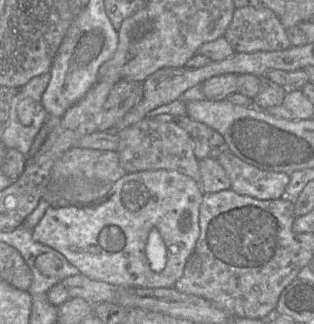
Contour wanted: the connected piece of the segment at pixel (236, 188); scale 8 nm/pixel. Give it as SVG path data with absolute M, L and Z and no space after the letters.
M226 148L216 149L213 156L229 177L230 189L240 195L259 200L280 199L290 182L290 175L257 168Z

